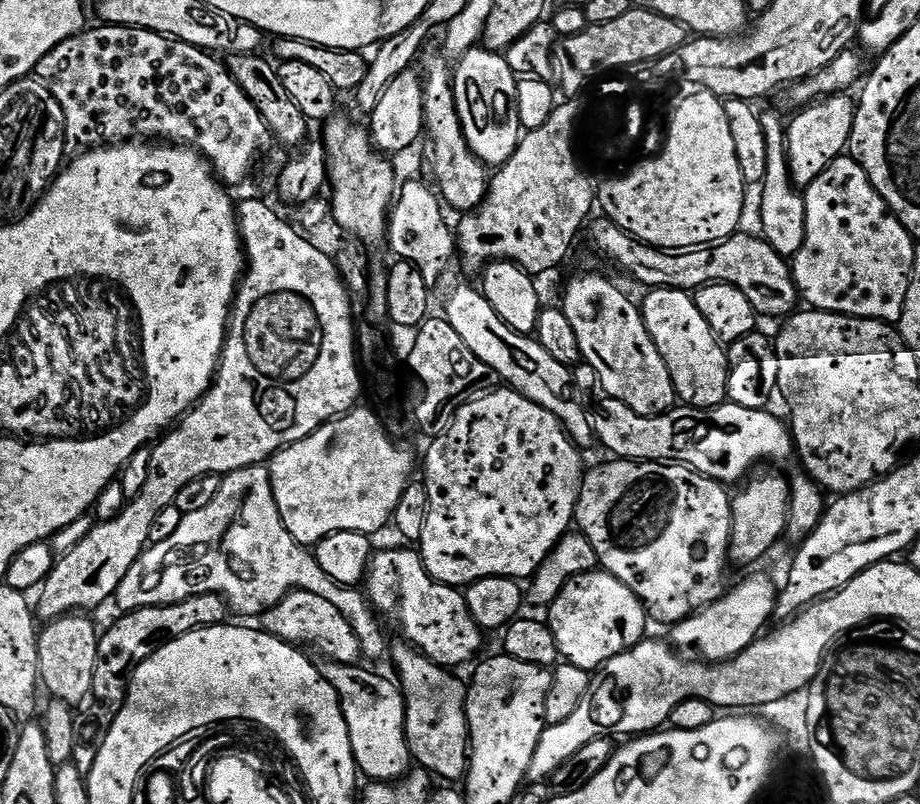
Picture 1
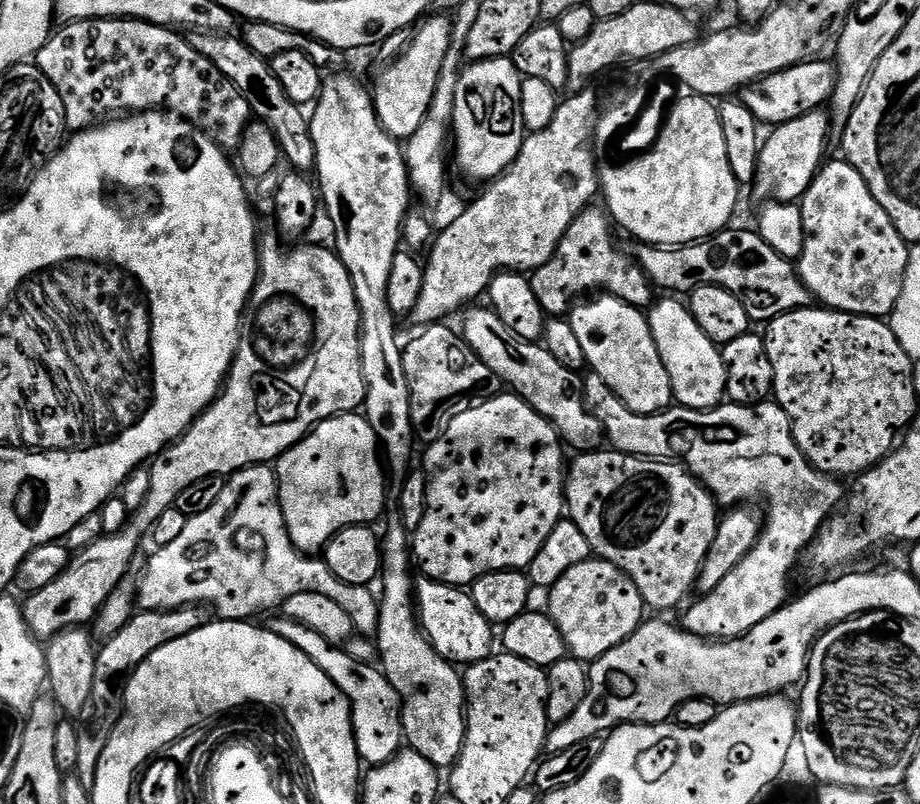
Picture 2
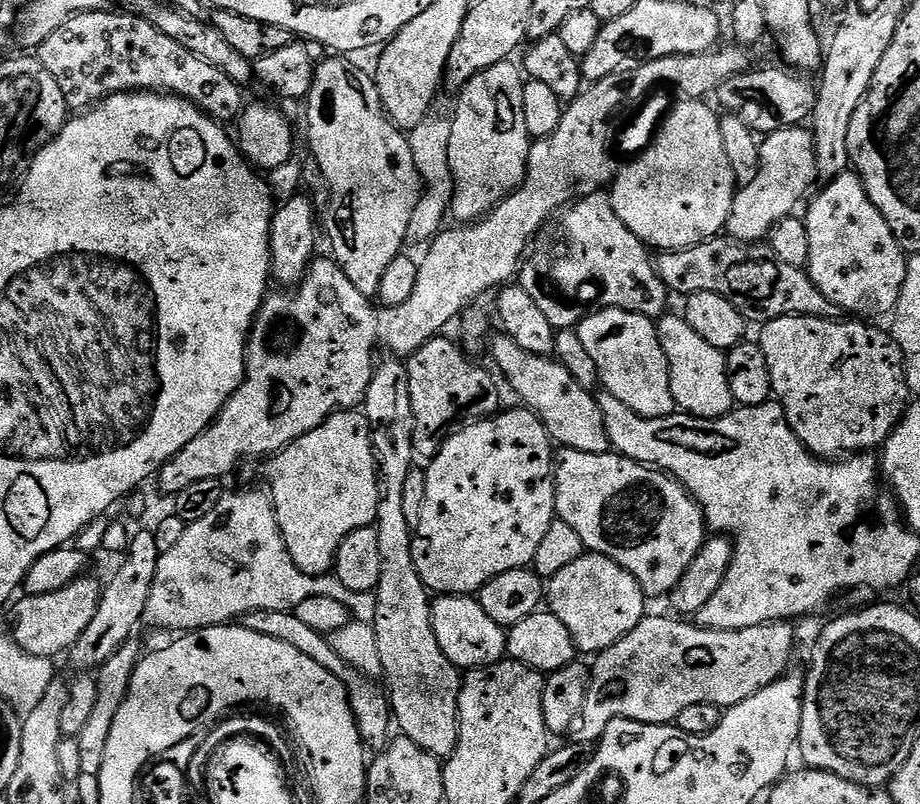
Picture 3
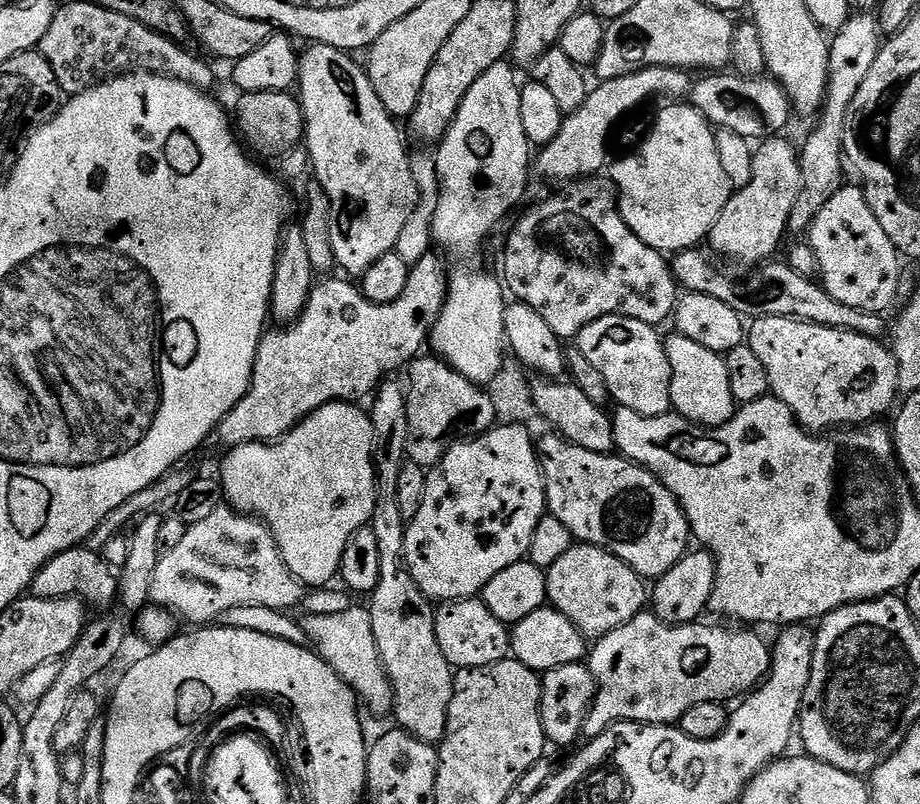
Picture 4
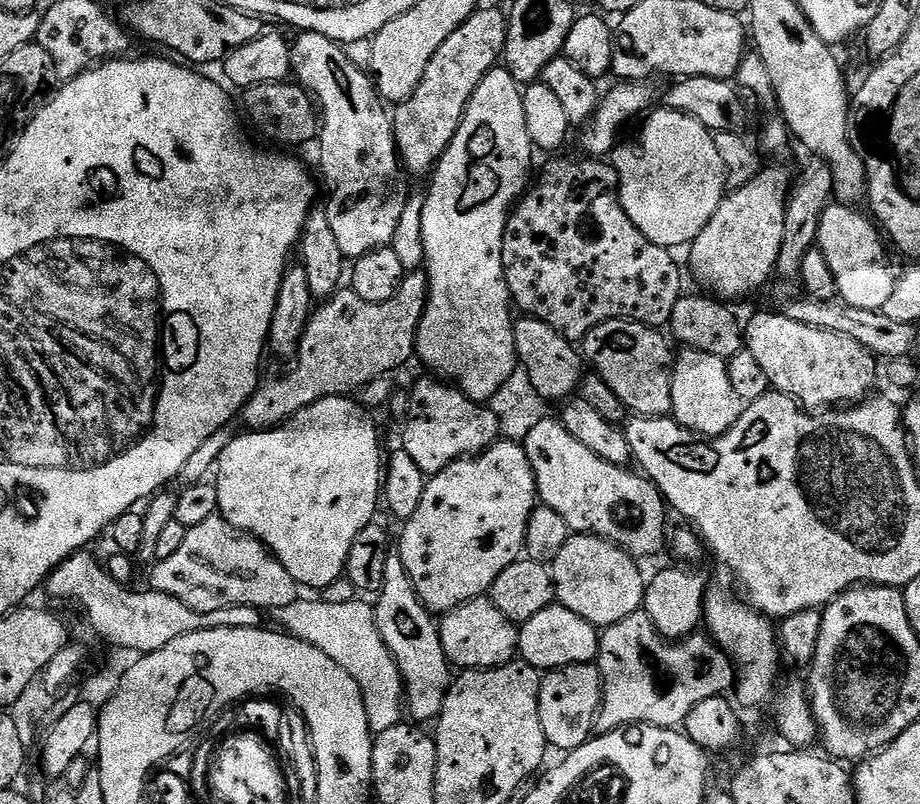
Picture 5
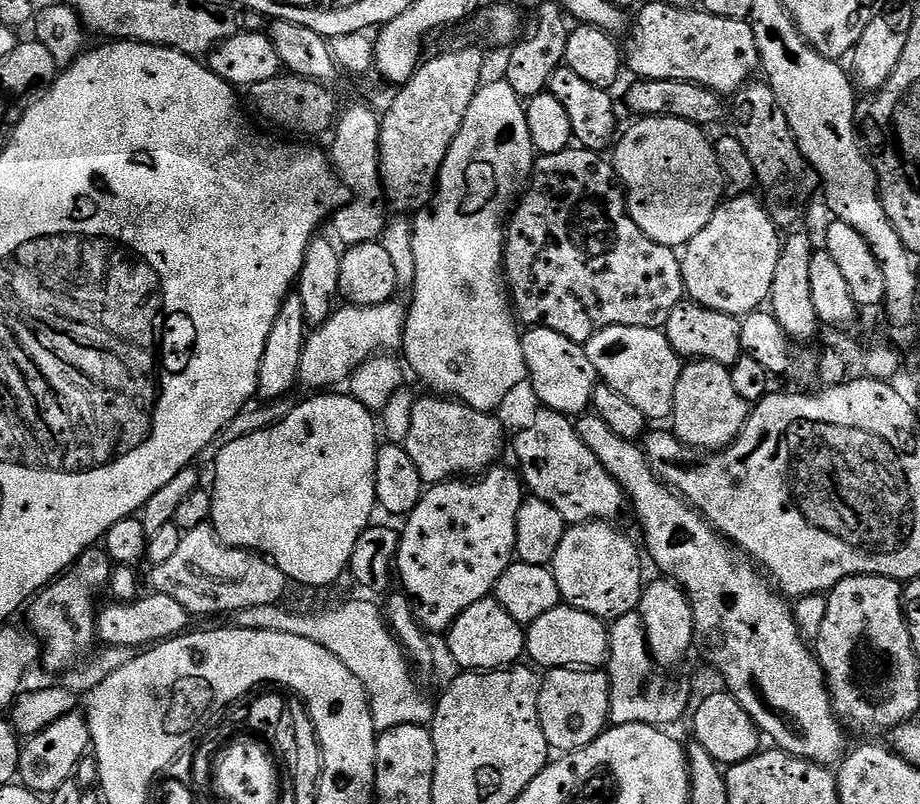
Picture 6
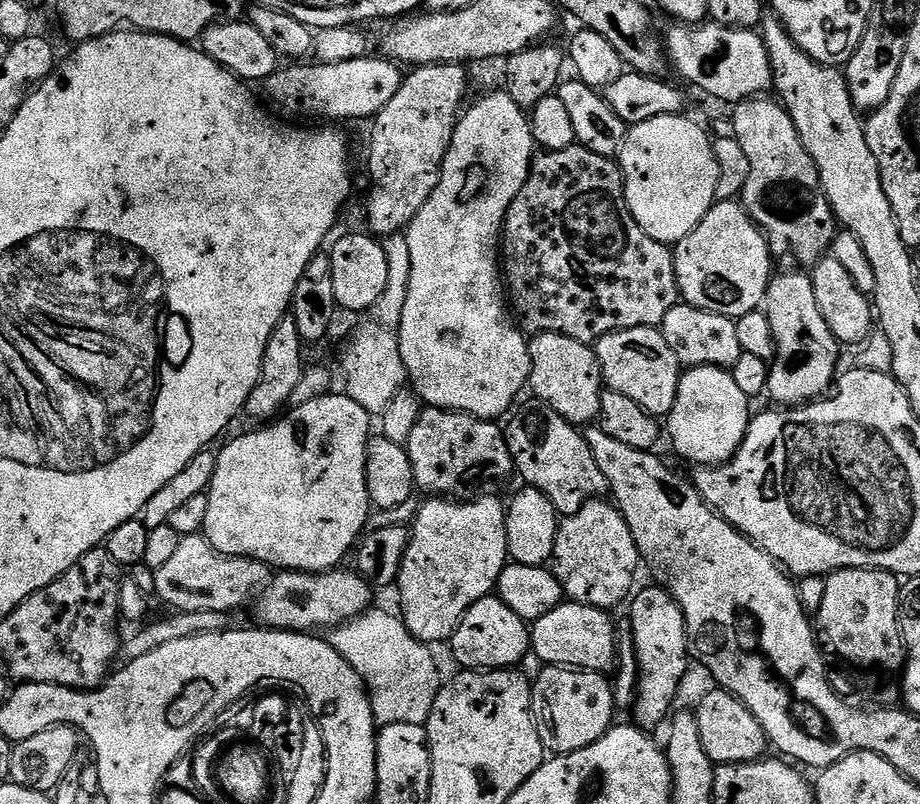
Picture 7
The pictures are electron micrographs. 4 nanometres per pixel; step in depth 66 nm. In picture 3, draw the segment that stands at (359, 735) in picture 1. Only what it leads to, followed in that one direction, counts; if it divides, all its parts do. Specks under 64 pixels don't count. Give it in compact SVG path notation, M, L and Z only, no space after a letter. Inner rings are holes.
M258 610L257 612L248 612L242 618L242 624L243 627L254 630L254 634L266 634L266 638L278 638L278 642L286 642L286 646L294 646L294 650L306 654L306 658L318 662L318 666L330 670L330 674L337 676L348 690L348 701L360 731L360 739L372 750L383 749L389 743L388 731L393 731L394 728L389 693L375 679L364 676L346 662L342 662L342 658L338 658L338 654L334 654L331 639L325 633L306 626L306 622L301 622L297 618L295 611Z

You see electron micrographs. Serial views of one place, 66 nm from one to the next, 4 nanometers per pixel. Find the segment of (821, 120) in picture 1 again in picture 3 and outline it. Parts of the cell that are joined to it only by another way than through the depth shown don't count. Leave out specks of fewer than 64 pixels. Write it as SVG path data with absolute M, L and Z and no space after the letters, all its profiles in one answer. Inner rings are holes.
M797 126L783 128L777 132L769 132L760 140L760 169L754 178L754 182L743 185L737 191L736 201L732 204L730 218L726 229L727 235L733 240L745 242L760 242L771 233L773 226L782 220L787 220L793 215L792 212L800 204L804 195L809 195L808 187L812 180L817 179L816 159L814 158L814 138L807 127Z

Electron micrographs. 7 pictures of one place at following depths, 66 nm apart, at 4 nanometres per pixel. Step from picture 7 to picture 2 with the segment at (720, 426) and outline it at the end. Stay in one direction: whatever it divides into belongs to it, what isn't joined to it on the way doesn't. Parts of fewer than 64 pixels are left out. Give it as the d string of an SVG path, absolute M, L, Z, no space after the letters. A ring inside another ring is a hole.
M680 298L657 299L647 313L648 325L652 331L654 342L658 346L658 358L662 358L662 366L666 366L666 374L670 374L670 386L675 403L681 408L693 408L699 412L707 412L709 408L719 408L726 400L726 366L723 351L702 331L702 326L694 322L694 314L687 303Z

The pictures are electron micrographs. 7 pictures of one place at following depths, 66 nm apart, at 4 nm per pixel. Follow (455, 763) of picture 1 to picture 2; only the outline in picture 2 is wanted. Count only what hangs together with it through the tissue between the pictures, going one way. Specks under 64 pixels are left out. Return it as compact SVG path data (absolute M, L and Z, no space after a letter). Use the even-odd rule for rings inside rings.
M392 514L392 517L390 516L387 517L387 520L389 519L388 533L383 533L382 536L382 571L378 577L378 584L384 587L384 593L381 591L378 596L380 617L378 618L378 630L374 637L374 643L378 649L378 664L390 682L390 686L394 686L394 690L398 690L400 717L407 747L411 751L422 754L422 758L426 758L426 762L433 764L437 770L448 770L460 757L460 751L464 745L466 727L464 682L457 665L436 653L434 646L425 636L423 628L420 627L414 579L412 580L414 560L410 555L410 533L404 529L404 523L400 520L399 515Z

